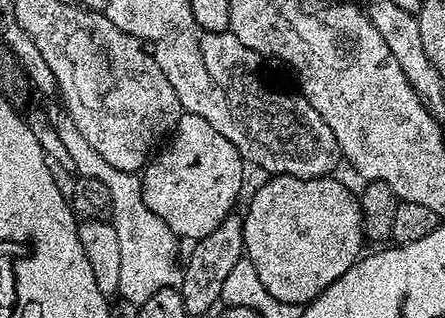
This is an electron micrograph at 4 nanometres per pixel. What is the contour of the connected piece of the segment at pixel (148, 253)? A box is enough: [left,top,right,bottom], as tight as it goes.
[46,101,183,302]

